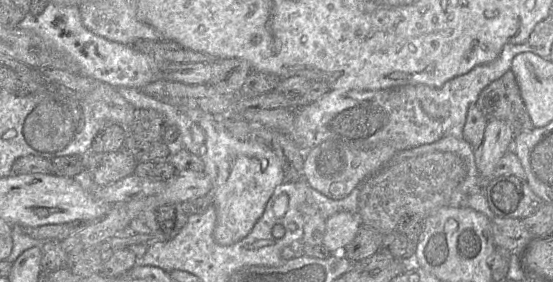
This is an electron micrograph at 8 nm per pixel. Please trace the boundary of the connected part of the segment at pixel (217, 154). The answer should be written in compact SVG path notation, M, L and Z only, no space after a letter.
M177 108L198 124L205 133L204 173L211 179L211 196L217 212L214 240L222 246L235 244L252 231L275 188L285 182L281 162L270 146L234 137L225 129L219 116L199 108Z

